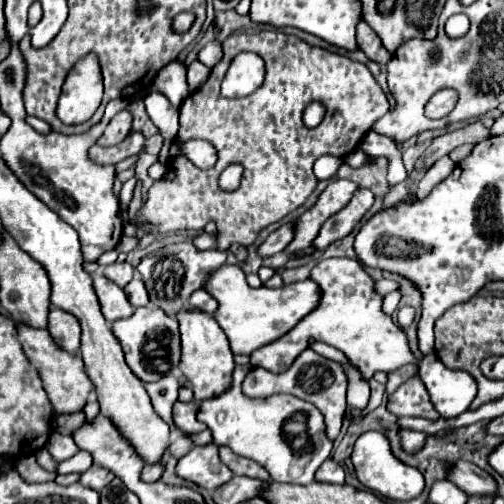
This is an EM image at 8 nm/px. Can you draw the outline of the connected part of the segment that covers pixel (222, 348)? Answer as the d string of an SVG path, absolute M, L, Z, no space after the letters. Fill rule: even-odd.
M187 308L177 312L177 320L181 328L181 346L183 346L179 368L191 382L195 400L201 402L219 396L231 386L231 374L235 368L233 352L229 348L229 342L225 340L225 334L221 332L221 326L217 324L217 320L213 320L211 314L201 312L197 308Z

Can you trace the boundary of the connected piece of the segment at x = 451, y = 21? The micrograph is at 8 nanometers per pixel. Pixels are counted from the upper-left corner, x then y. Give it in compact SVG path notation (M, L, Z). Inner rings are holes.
M452 15L445 24L446 33L453 38L465 35L470 27L469 19L466 15Z

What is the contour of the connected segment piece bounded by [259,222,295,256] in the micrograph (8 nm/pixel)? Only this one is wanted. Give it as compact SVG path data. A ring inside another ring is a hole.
M293 222L283 224L279 230L269 234L269 238L261 244L259 254L261 256L271 256L271 254L277 254L277 252L285 250L287 244L293 240L293 236L295 236L295 224Z

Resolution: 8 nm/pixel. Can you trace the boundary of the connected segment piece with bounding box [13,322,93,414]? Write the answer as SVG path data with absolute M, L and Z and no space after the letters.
M13 322L15 324L15 332L23 344L23 352L27 356L29 362L33 362L33 368L37 368L37 374L41 376L41 382L45 384L45 392L49 394L49 400L53 404L55 412L77 412L83 410L83 406L87 404L87 398L93 390L93 382L89 380L89 376L83 370L83 360L61 350L53 338L49 336L47 330L41 328L27 328L21 322Z

